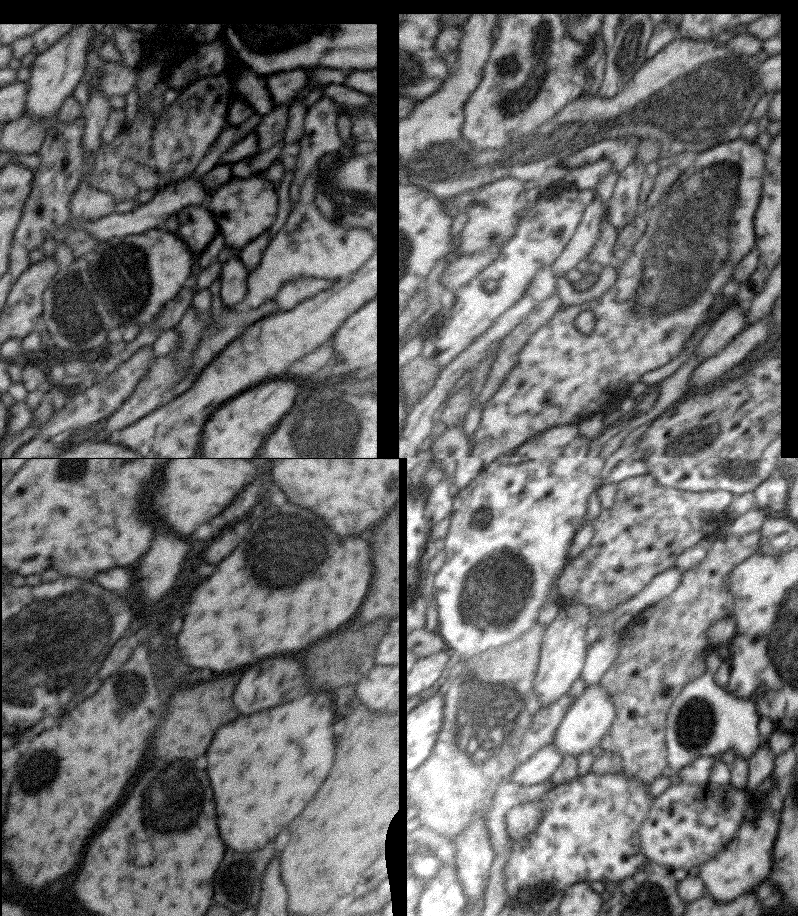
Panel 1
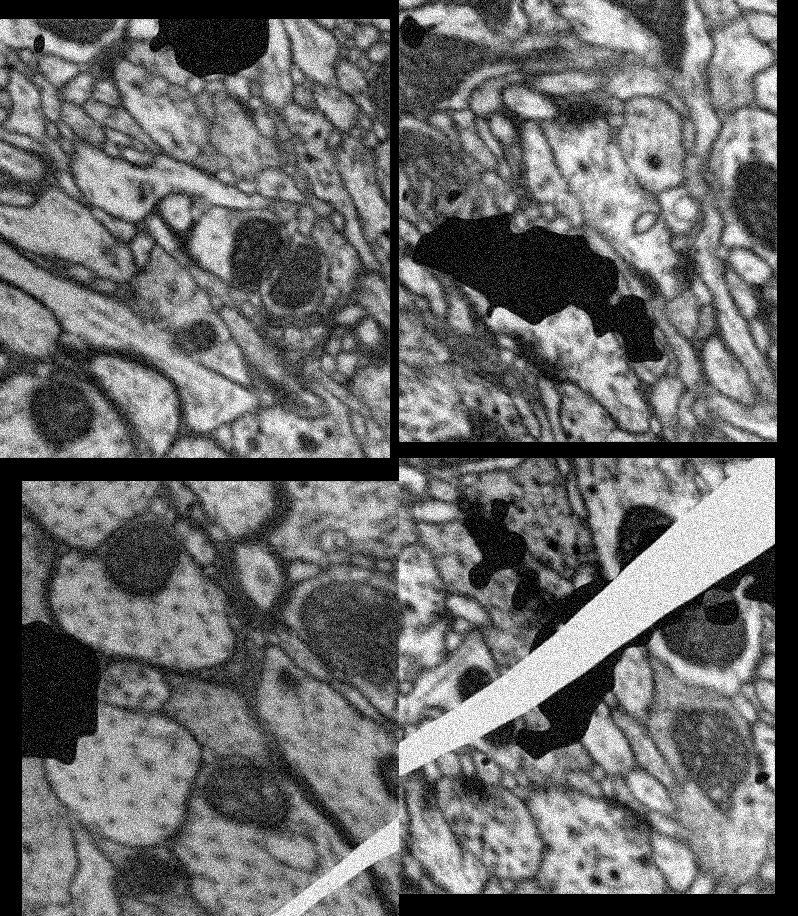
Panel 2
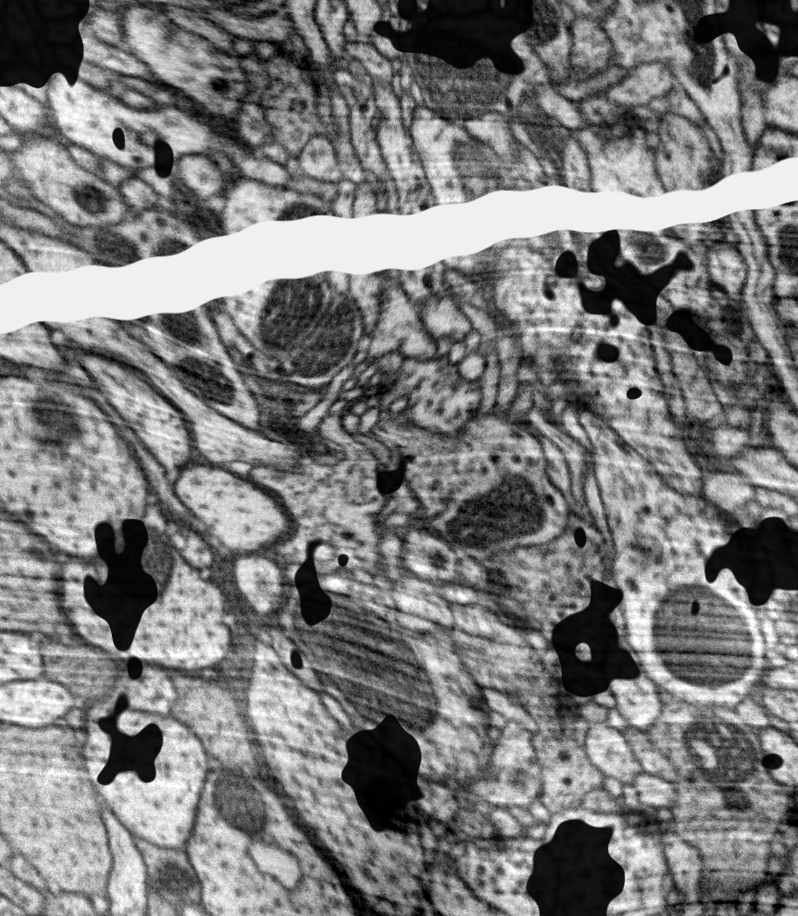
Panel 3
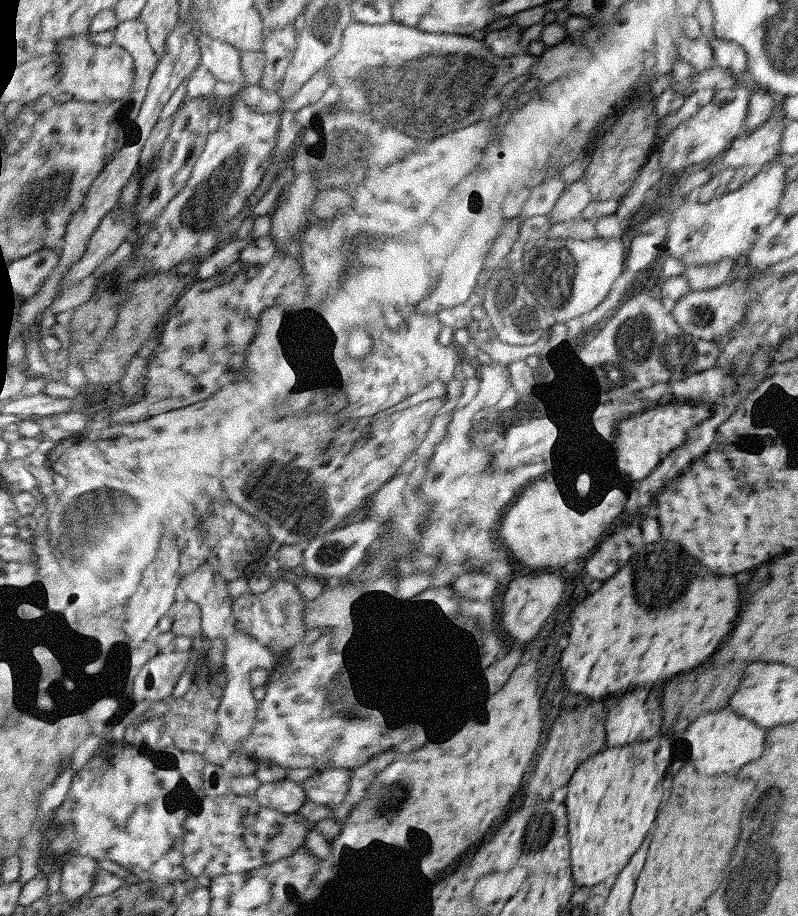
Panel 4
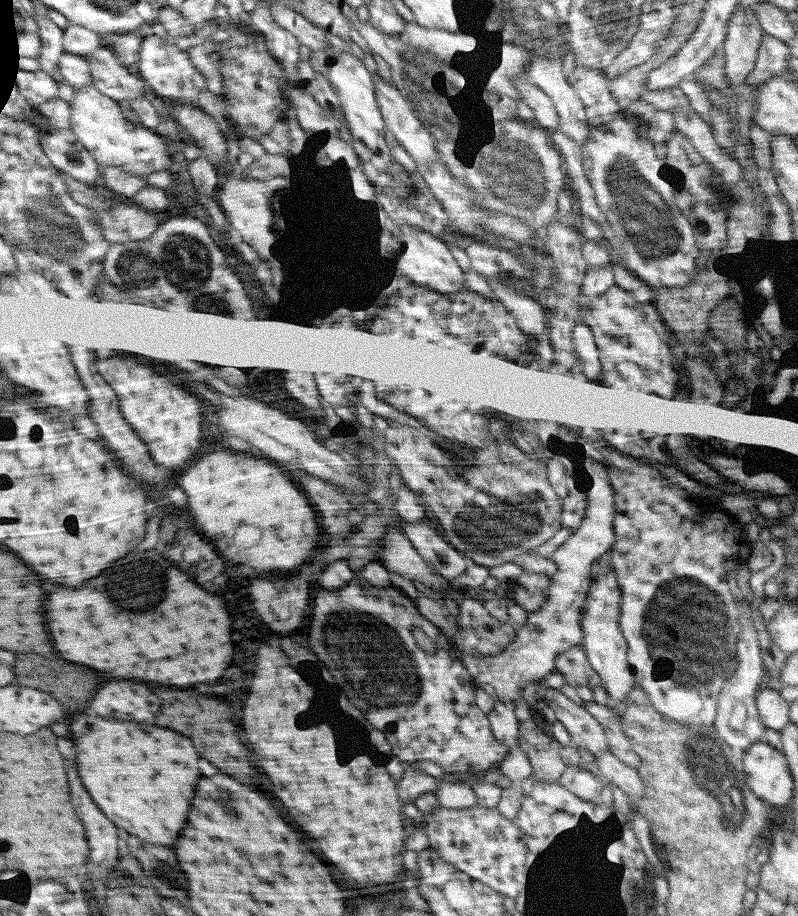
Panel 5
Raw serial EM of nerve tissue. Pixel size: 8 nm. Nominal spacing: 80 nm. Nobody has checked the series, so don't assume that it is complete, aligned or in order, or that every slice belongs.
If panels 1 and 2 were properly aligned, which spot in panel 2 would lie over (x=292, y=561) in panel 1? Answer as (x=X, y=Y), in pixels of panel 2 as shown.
(x=135, y=570)

